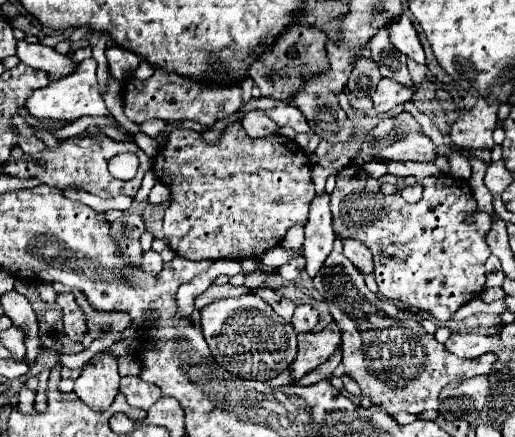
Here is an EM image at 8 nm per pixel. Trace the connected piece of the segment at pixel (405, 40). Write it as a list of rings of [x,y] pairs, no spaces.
[[[409,24],[409,34],[389,34],[389,38],[397,50],[401,50],[409,58],[413,58],[417,64],[425,64],[425,52],[423,52],[423,46],[419,42],[419,36],[417,36],[413,24]]]

